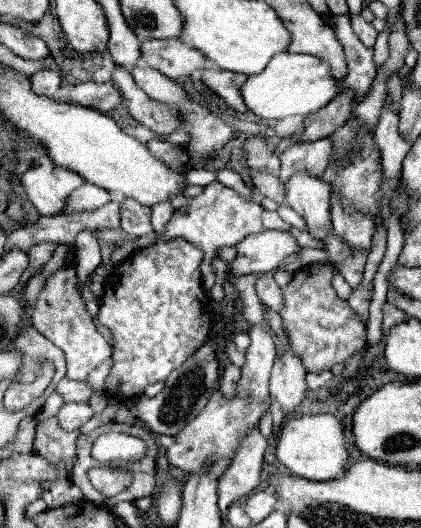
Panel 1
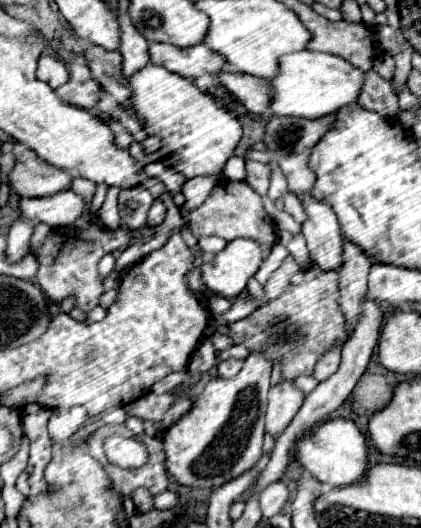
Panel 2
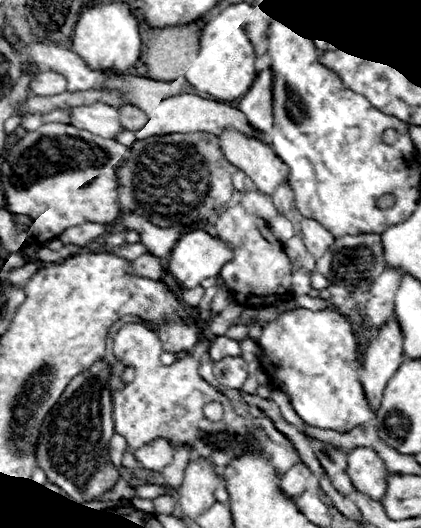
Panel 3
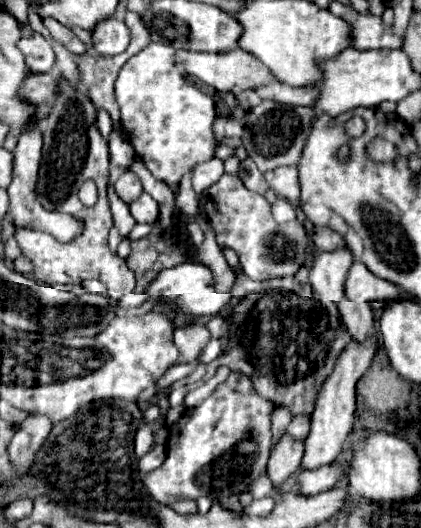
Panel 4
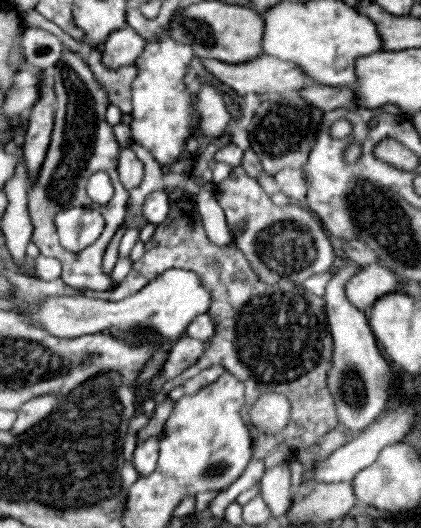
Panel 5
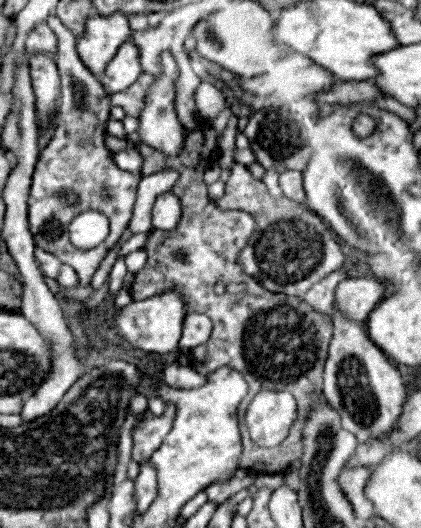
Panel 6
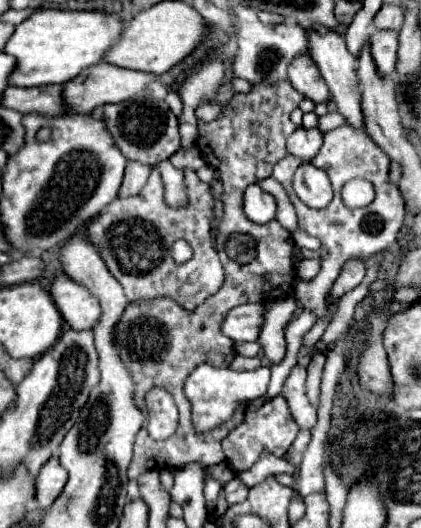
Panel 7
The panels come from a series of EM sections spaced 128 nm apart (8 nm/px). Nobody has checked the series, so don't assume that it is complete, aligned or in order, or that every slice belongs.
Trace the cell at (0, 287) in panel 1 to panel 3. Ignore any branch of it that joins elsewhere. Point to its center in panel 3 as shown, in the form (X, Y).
(155, 455)

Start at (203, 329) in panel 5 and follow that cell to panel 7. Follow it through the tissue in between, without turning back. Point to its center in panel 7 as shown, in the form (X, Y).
(243, 324)

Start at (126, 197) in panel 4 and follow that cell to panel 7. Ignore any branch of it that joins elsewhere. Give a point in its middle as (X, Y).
(304, 144)

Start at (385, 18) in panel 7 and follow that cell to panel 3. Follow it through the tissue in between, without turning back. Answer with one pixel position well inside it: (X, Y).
(311, 504)

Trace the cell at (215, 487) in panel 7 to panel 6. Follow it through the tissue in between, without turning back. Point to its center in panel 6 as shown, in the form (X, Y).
(196, 526)

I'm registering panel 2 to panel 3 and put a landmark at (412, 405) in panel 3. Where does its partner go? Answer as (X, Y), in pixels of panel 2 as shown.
(186, 18)

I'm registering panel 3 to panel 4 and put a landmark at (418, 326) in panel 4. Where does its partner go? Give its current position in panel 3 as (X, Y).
(235, 68)

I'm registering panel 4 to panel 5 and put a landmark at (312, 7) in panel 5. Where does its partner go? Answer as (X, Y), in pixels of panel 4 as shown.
(303, 7)

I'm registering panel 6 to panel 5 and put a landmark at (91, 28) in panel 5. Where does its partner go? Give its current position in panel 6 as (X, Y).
(95, 33)

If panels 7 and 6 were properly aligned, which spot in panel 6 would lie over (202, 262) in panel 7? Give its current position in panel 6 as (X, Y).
(222, 267)

